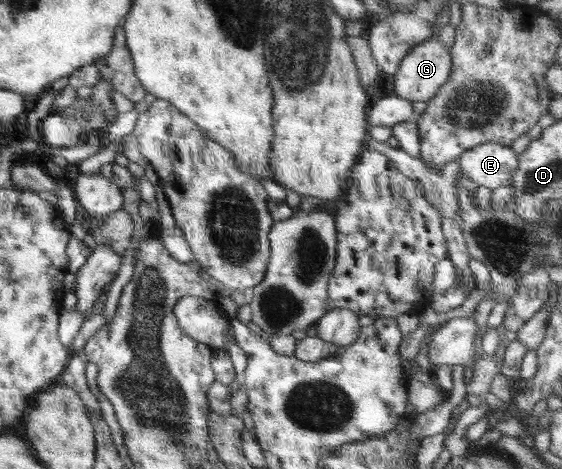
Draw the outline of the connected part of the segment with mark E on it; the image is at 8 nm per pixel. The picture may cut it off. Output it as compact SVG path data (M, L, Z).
M483 143L459 157L460 173L478 186L498 188L512 180L518 156L511 147L501 143Z

